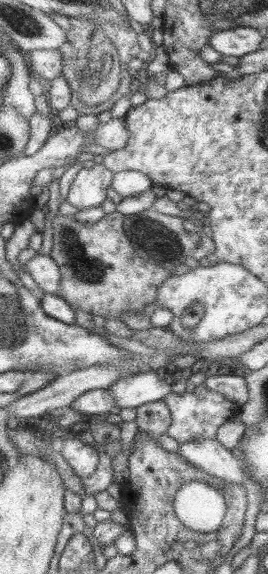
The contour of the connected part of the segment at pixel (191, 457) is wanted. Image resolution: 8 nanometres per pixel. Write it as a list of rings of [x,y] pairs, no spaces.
[[[214,437],[180,443],[176,453],[193,467],[229,483],[240,484],[245,478],[241,464],[231,450],[223,447]]]

